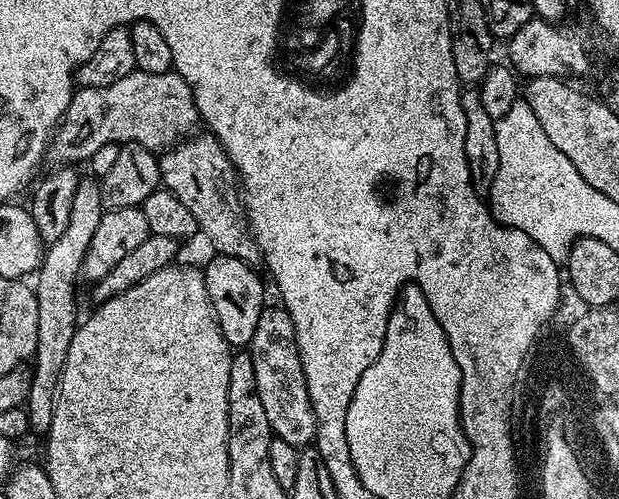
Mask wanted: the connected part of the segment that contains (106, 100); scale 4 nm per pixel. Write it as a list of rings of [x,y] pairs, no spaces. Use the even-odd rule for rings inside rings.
[[[136,68],[134,73],[125,75],[125,79],[117,79],[117,83],[109,83],[105,87],[84,85],[72,92],[69,107],[53,130],[49,142],[49,157],[52,157],[55,163],[87,163],[90,162],[93,151],[105,147],[105,143],[118,146],[134,143],[152,151],[166,151],[192,136],[196,132],[195,124],[198,126],[200,121],[193,91],[189,83],[181,79],[179,73],[170,71],[163,74],[147,74]]]

